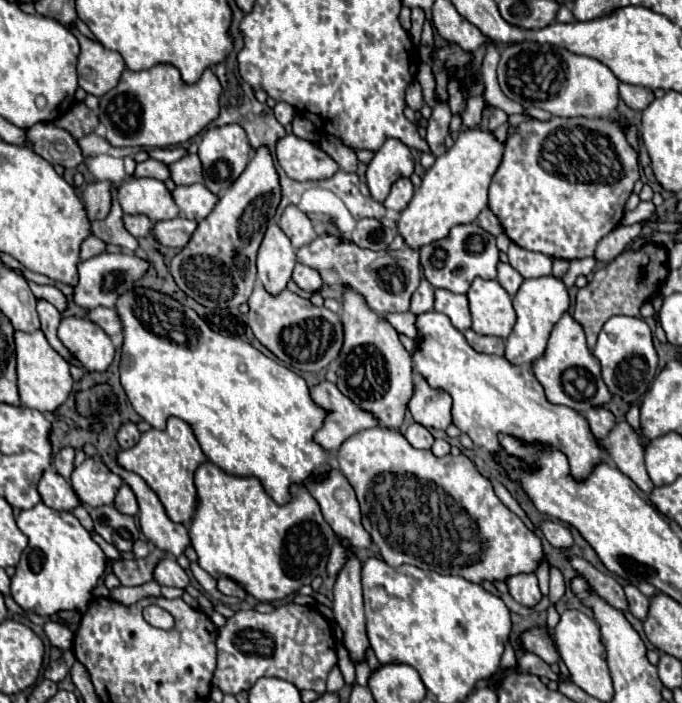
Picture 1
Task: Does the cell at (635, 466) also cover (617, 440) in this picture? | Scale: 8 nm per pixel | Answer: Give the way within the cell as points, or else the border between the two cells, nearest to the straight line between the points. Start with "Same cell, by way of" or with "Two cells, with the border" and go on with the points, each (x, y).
Same cell, by way of (628, 466)

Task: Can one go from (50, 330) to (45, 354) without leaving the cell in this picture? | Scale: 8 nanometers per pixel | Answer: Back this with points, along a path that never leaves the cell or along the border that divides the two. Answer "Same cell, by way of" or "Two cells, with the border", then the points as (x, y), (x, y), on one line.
Two cells, with the border (40, 329), (43, 331), (43, 334), (45, 334), (45, 338), (47, 338), (49, 344), (70, 365)

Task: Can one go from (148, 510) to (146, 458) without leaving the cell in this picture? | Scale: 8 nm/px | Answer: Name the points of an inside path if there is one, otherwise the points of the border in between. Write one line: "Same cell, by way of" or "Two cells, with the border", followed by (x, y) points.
Two cells, with the border (116, 459), (119, 466), (138, 474), (149, 484), (151, 490), (157, 494), (161, 504), (165, 507), (167, 516), (173, 522), (188, 527)

